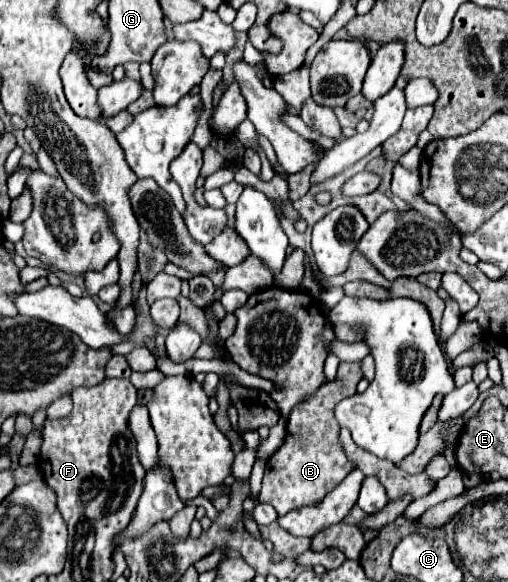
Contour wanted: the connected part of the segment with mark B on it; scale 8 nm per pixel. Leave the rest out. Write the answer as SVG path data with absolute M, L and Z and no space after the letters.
M340 363L334 381L324 383L308 401L296 405L288 419L288 433L282 447L268 459L262 489L258 493L260 503L270 503L284 515L296 507L312 505L324 499L334 487L338 487L344 477L354 469L346 459L338 441L338 423L334 419L334 407L340 399L356 393L356 385L362 379L360 363Z

